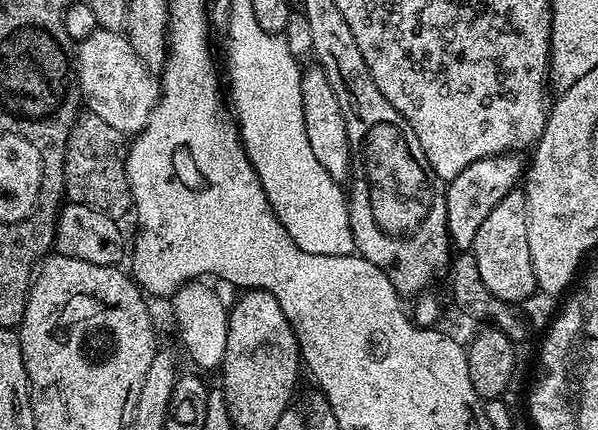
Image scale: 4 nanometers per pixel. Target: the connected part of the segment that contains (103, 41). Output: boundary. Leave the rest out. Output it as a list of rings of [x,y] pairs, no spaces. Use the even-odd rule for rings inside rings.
[[[97,28],[78,42],[74,50],[74,69],[80,79],[82,102],[91,113],[102,116],[110,128],[118,128],[125,136],[135,136],[150,120],[150,112],[160,100],[160,78],[140,59],[138,52],[128,43],[121,32],[110,32]]]

